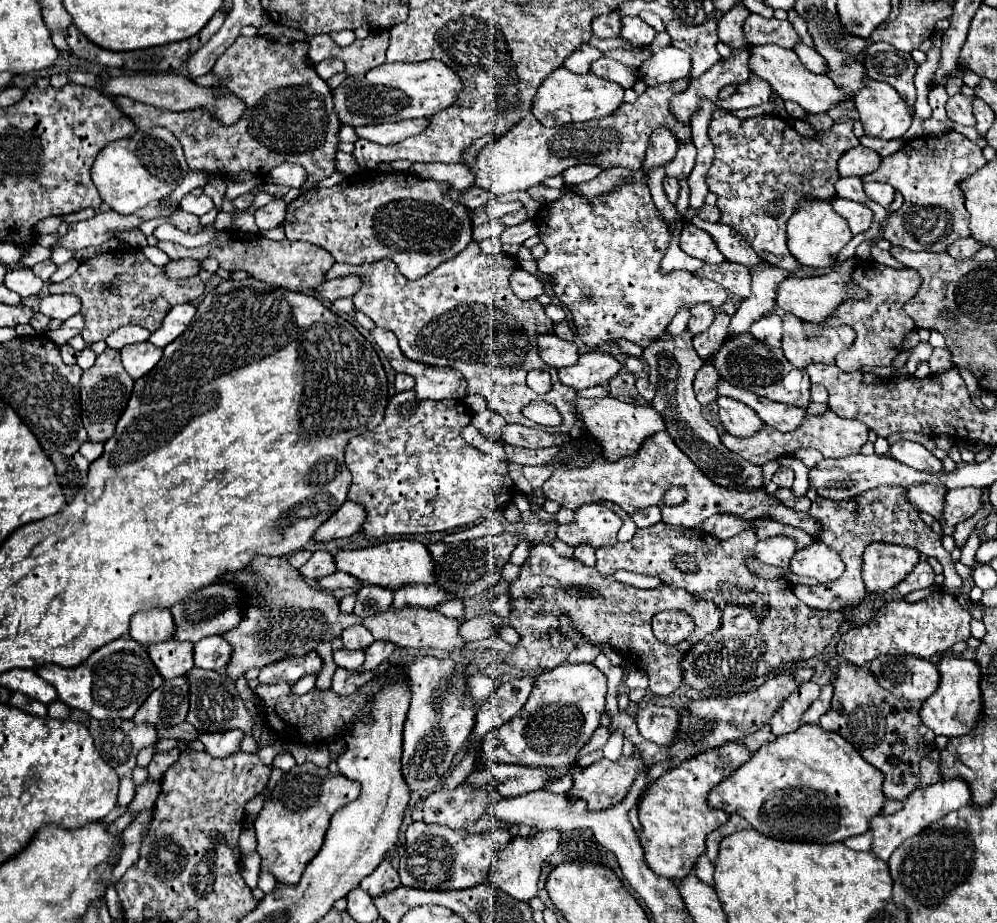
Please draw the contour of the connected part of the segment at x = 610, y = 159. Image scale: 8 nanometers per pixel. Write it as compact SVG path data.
M681 78L679 82L649 86L633 104L621 104L611 116L601 120L575 122L559 128L541 126L539 120L521 120L505 136L481 148L475 164L471 166L475 184L489 192L505 194L511 190L527 190L537 186L545 178L563 174L567 168L577 164L595 164L601 170L617 166L637 170L655 126L667 126L675 134L679 146L683 146L683 142L691 142L691 126L685 122L675 122L669 110L671 98L679 94L679 90L687 90L687 82L689 78Z

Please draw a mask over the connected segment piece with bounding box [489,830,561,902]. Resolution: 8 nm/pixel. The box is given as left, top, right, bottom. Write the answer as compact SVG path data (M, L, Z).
M543 830L543 832L537 832L535 836L519 836L519 834L513 836L513 840L505 846L505 850L501 850L497 854L497 864L495 864L495 868L489 870L489 882L495 888L511 894L513 898L529 902L533 896L537 896L541 864L545 862L545 858L549 854L553 854L557 850L559 836L561 836L559 830Z

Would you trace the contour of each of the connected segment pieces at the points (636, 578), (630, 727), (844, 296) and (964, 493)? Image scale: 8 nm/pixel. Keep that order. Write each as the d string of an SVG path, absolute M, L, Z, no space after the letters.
M625 570L615 572L615 580L619 580L621 584L637 586L637 588L655 588L655 586L661 584L661 580L655 578L655 576L641 576L641 574L635 574L635 572L625 572Z
M601 652L597 654L593 666L597 666L609 680L609 692L607 692L607 710L611 712L611 732L613 730L623 730L625 732L625 738L629 738L643 754L643 760L647 762L647 766L653 766L657 762L663 762L667 758L673 758L677 762L681 760L687 760L699 752L705 752L709 748L715 748L715 746L721 746L729 740L741 740L743 736L759 730L765 722L769 722L769 718L779 710L781 702L797 688L797 682L793 682L791 674L779 674L771 680L767 680L763 686L759 686L757 690L753 692L747 692L747 694L735 694L735 696L719 696L719 698L705 698L705 700L693 700L693 702L687 702L685 704L685 710L681 712L681 726L679 726L679 732L677 732L677 738L675 738L675 744L671 748L663 748L663 746L657 746L655 742L651 740L643 740L643 736L637 732L637 726L635 722L627 716L627 712L619 712L617 708L617 686L621 682L621 676L623 676L623 670L619 666L613 666L611 660Z
M845 260L843 264L839 264L829 274L823 274L823 276L811 276L811 278L791 276L791 278L787 278L779 286L777 306L781 306L785 312L795 314L801 320L807 320L807 322L825 322L843 302L855 300L855 298L865 298L867 292L859 284L855 284L853 278L851 278L853 270L855 270L855 262L853 260Z
M975 488L947 490L941 522L955 526L971 518L979 510L979 506L981 506L981 490L975 490Z

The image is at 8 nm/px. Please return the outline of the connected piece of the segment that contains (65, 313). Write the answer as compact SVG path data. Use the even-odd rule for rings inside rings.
M47 294L45 298L41 298L41 304L39 304L41 314L49 318L59 318L59 320L67 320L79 310L81 310L81 302L73 294L63 294L63 296Z

